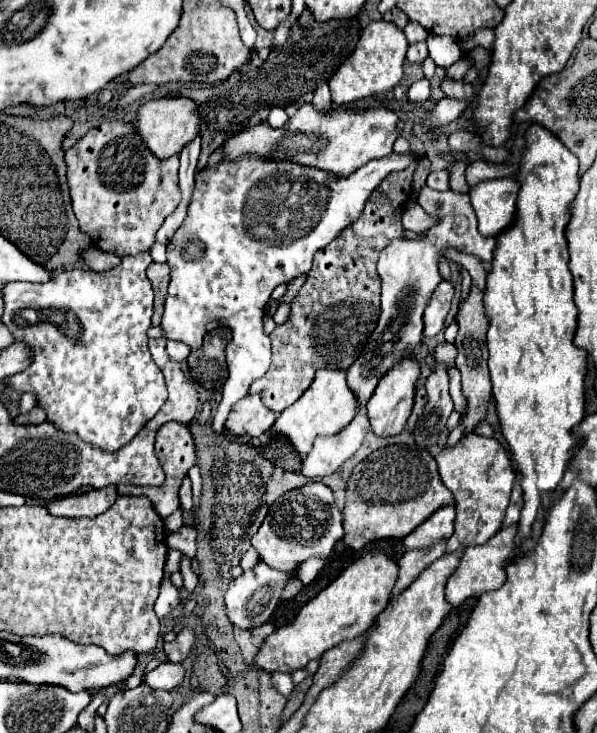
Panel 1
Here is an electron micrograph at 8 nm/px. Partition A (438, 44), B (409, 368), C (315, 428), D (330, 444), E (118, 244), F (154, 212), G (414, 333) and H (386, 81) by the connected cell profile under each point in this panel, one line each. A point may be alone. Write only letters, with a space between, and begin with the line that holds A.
A
B
C
D
E F
G
H

